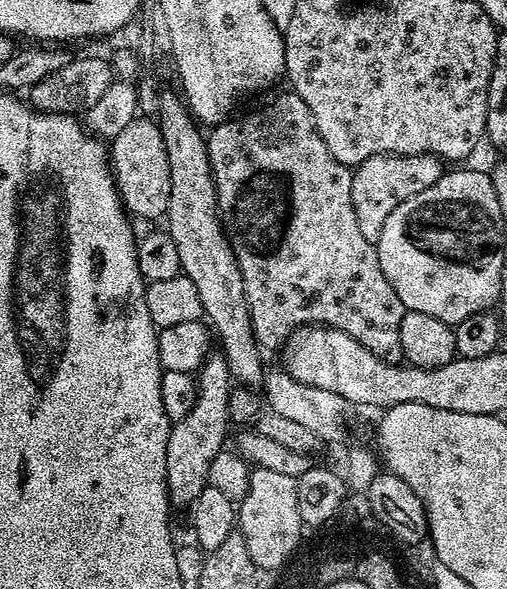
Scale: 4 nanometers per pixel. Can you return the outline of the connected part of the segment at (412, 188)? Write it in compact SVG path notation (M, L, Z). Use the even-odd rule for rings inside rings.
M377 155L368 157L368 161L353 168L352 174L356 225L360 225L360 233L364 233L370 243L377 244L384 221L388 221L392 209L396 209L396 205L404 205L408 197L416 197L416 193L424 193L424 189L436 185L444 174L444 163L436 155Z

